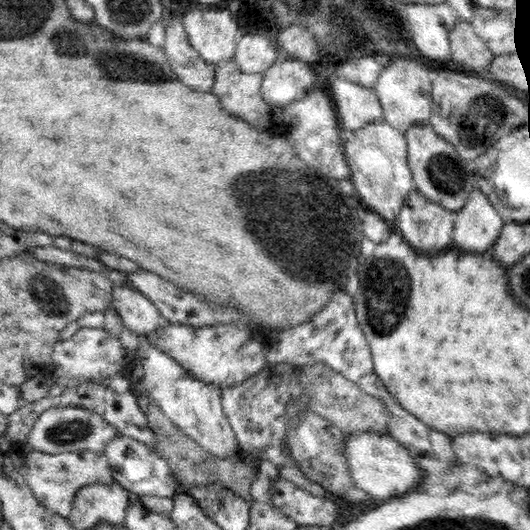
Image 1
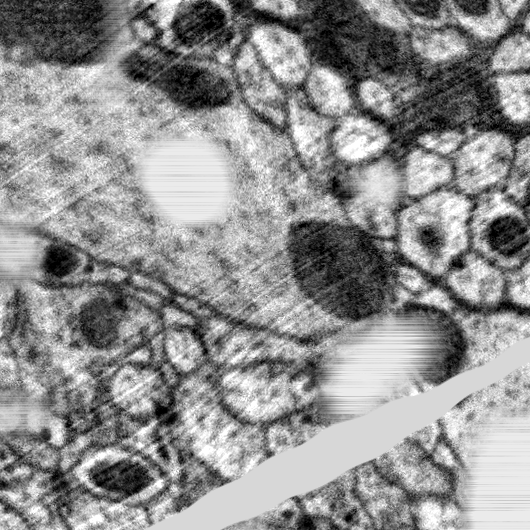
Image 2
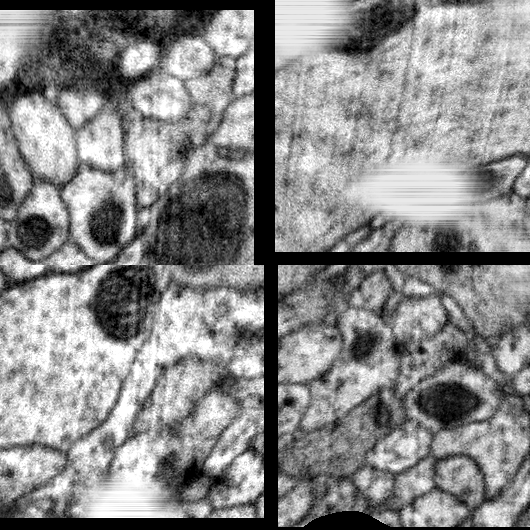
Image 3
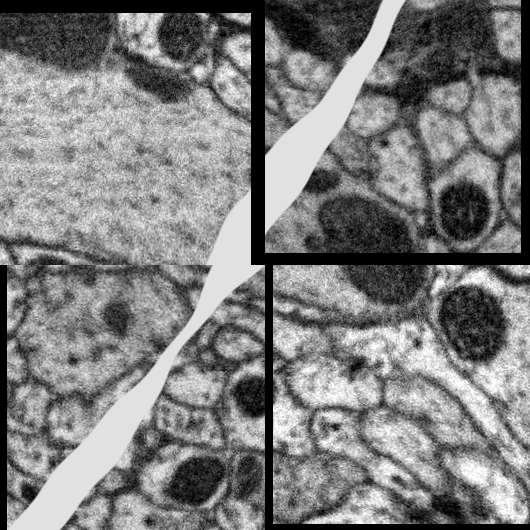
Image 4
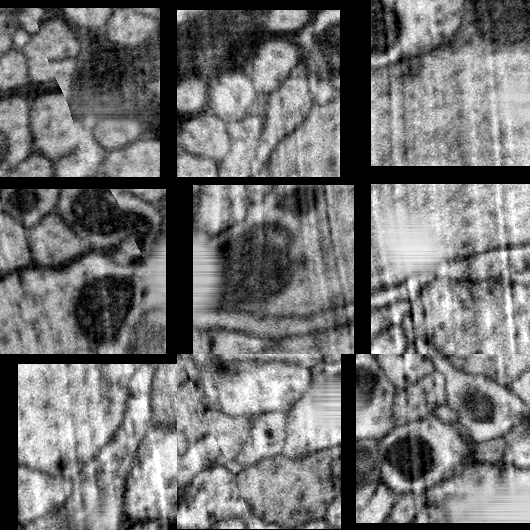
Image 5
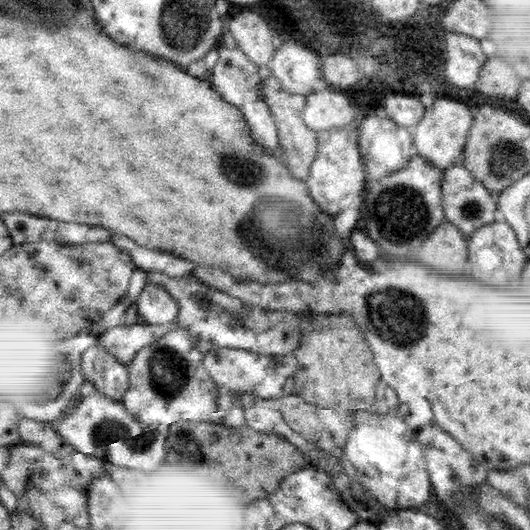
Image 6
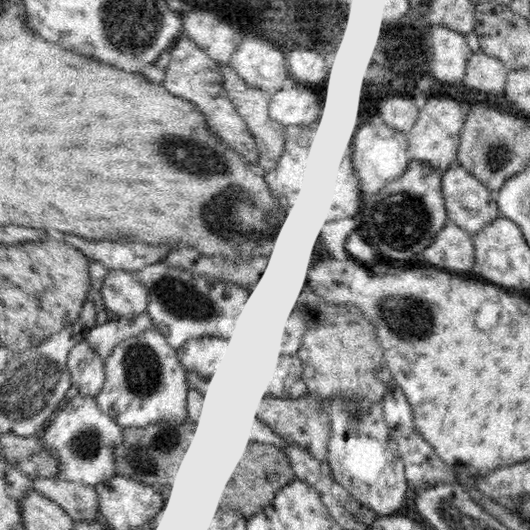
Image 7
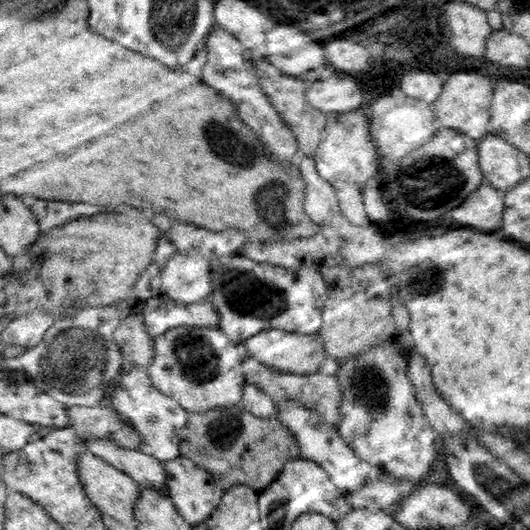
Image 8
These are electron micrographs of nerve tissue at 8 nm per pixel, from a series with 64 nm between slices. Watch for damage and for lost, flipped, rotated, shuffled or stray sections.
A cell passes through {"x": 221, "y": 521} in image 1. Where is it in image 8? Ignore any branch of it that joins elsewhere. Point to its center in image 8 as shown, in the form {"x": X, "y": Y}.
{"x": 311, "y": 529}

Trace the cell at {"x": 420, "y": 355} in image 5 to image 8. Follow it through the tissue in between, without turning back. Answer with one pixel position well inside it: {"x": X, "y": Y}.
{"x": 171, "y": 315}

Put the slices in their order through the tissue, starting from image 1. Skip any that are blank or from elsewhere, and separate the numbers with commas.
1, 2, 3, 4, 5, 6, 7, 8

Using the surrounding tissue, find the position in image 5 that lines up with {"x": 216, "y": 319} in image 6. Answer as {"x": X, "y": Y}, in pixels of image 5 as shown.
{"x": 327, "y": 351}

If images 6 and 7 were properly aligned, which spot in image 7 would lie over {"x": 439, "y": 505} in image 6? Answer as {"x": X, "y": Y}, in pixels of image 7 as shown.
{"x": 416, "y": 511}

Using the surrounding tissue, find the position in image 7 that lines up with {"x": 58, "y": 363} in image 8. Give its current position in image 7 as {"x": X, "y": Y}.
{"x": 18, "y": 392}

